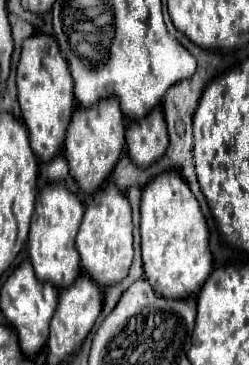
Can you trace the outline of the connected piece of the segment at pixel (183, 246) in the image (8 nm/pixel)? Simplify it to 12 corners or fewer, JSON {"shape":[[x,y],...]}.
{"shape":[[176,170],[144,186],[144,276],[164,298],[196,294],[210,236]]}

